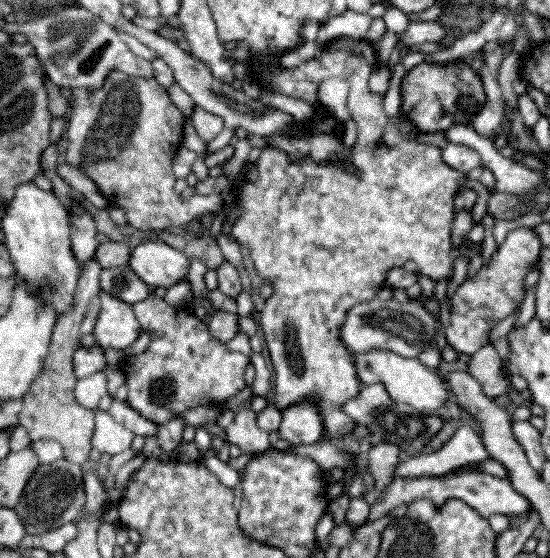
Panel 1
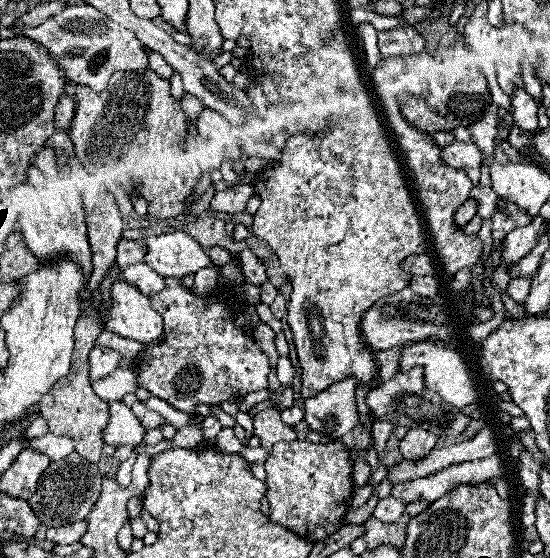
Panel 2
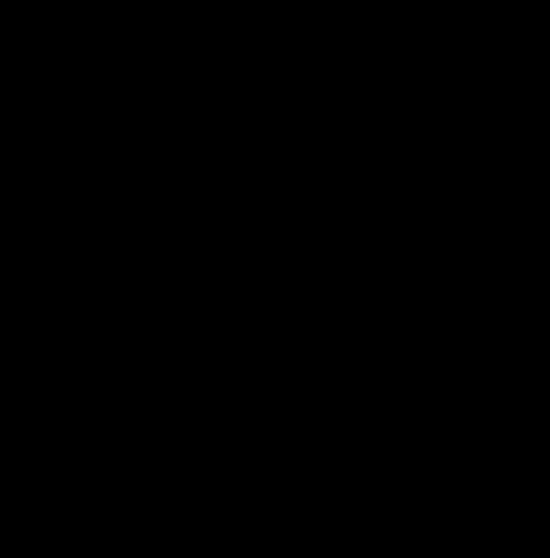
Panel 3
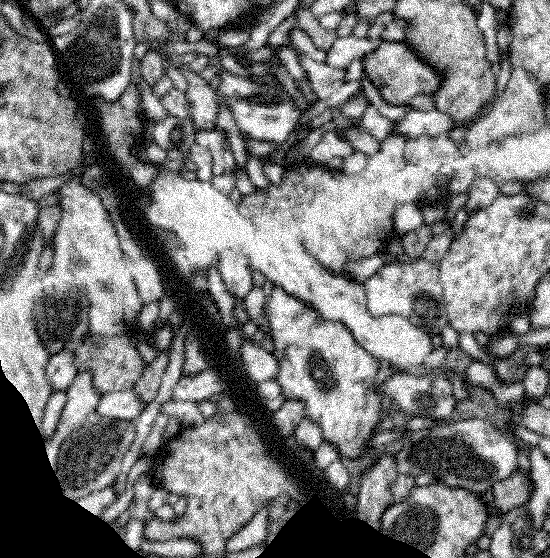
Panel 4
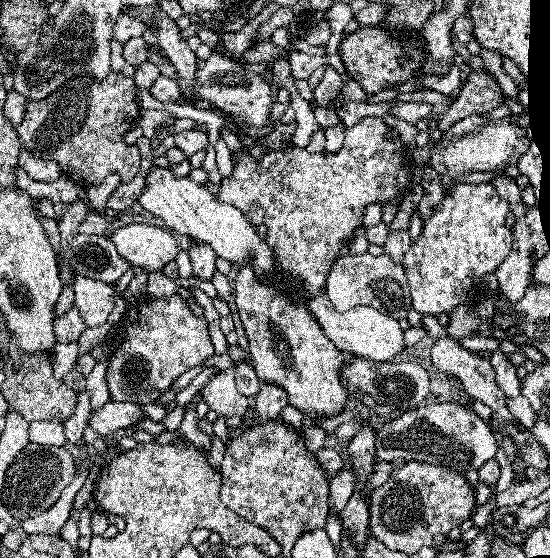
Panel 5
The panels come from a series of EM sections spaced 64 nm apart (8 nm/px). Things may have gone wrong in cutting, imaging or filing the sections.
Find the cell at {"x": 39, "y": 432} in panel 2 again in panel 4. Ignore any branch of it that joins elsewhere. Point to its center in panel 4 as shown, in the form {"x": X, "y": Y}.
{"x": 54, "y": 409}

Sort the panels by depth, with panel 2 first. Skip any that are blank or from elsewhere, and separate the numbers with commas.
2, 1, 5, 4

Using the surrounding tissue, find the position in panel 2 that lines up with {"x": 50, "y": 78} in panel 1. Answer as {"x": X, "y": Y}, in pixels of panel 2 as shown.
{"x": 53, "y": 77}

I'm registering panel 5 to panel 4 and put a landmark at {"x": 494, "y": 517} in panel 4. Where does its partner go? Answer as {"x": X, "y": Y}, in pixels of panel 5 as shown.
{"x": 474, "y": 498}

